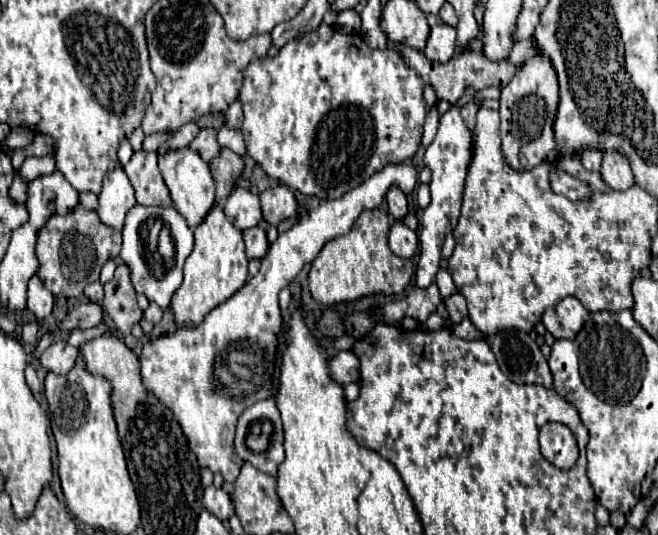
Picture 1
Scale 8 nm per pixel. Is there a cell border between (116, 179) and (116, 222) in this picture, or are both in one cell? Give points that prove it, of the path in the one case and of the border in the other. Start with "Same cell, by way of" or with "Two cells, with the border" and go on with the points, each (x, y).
Same cell, by way of (108, 214)

